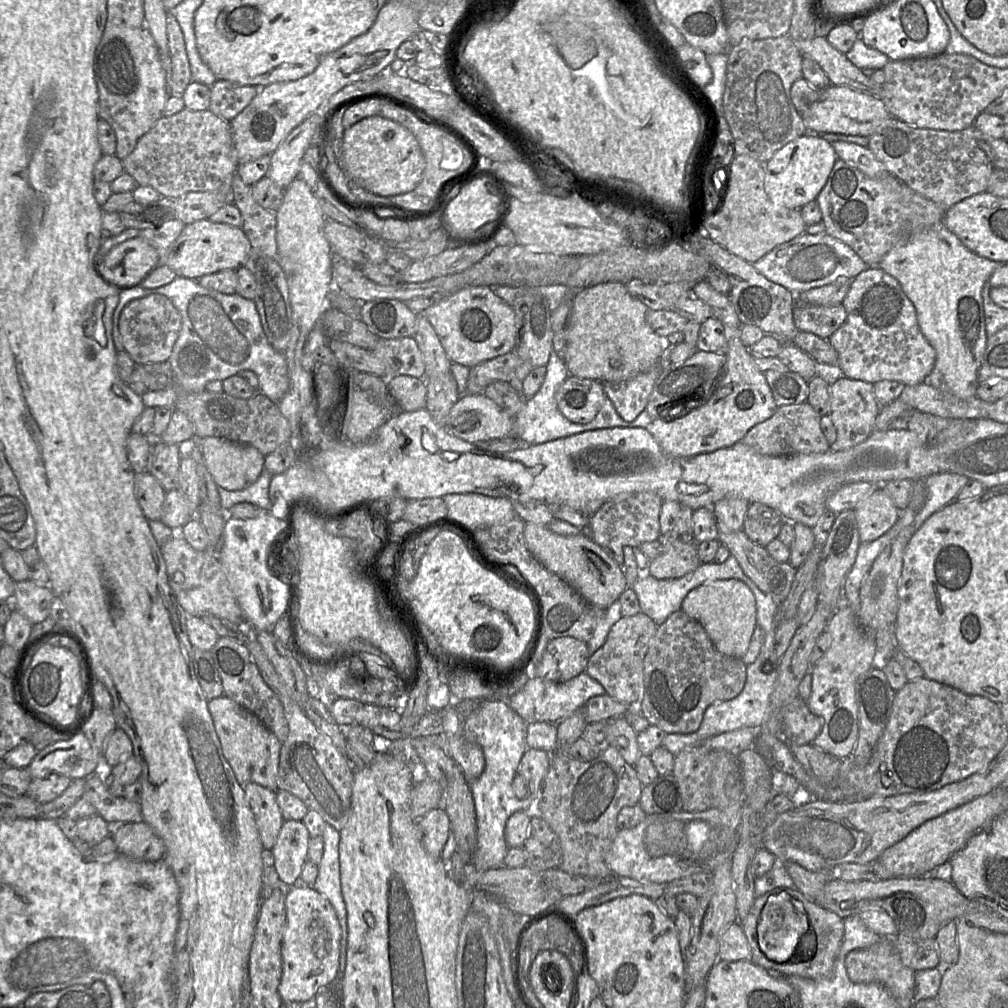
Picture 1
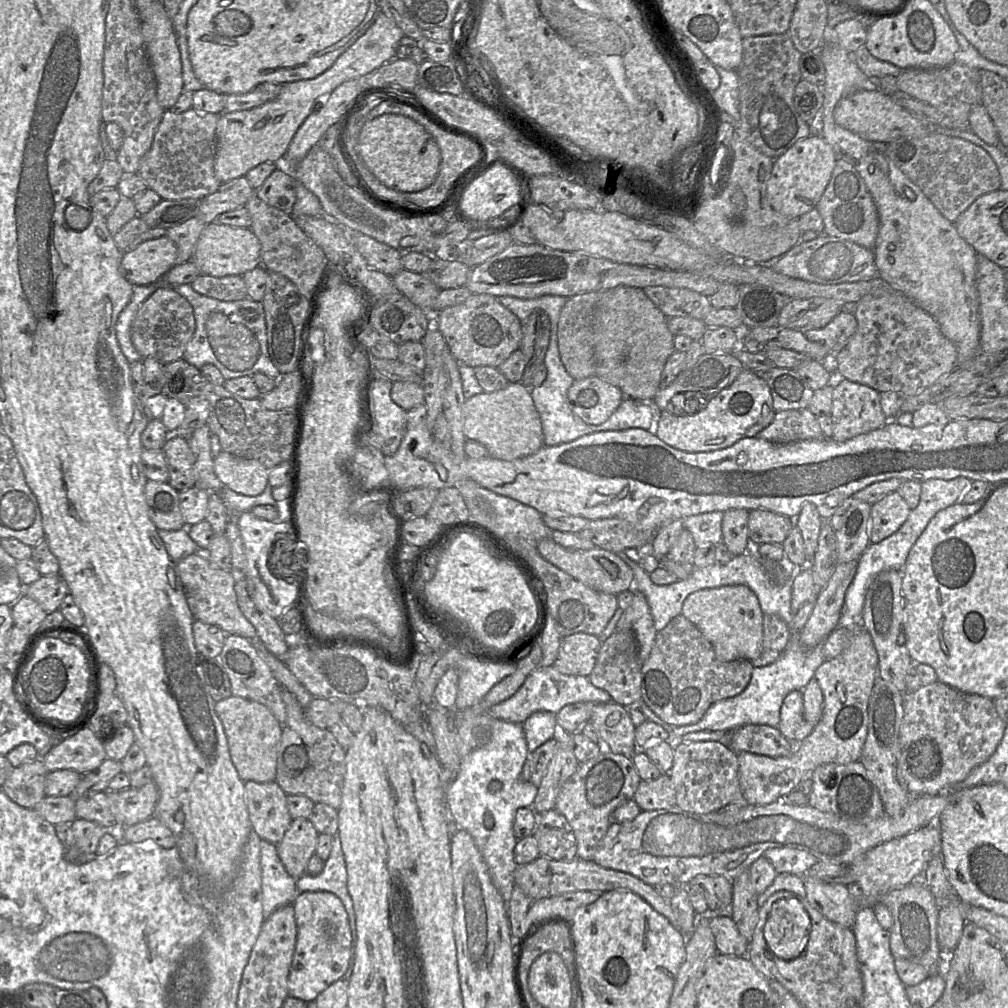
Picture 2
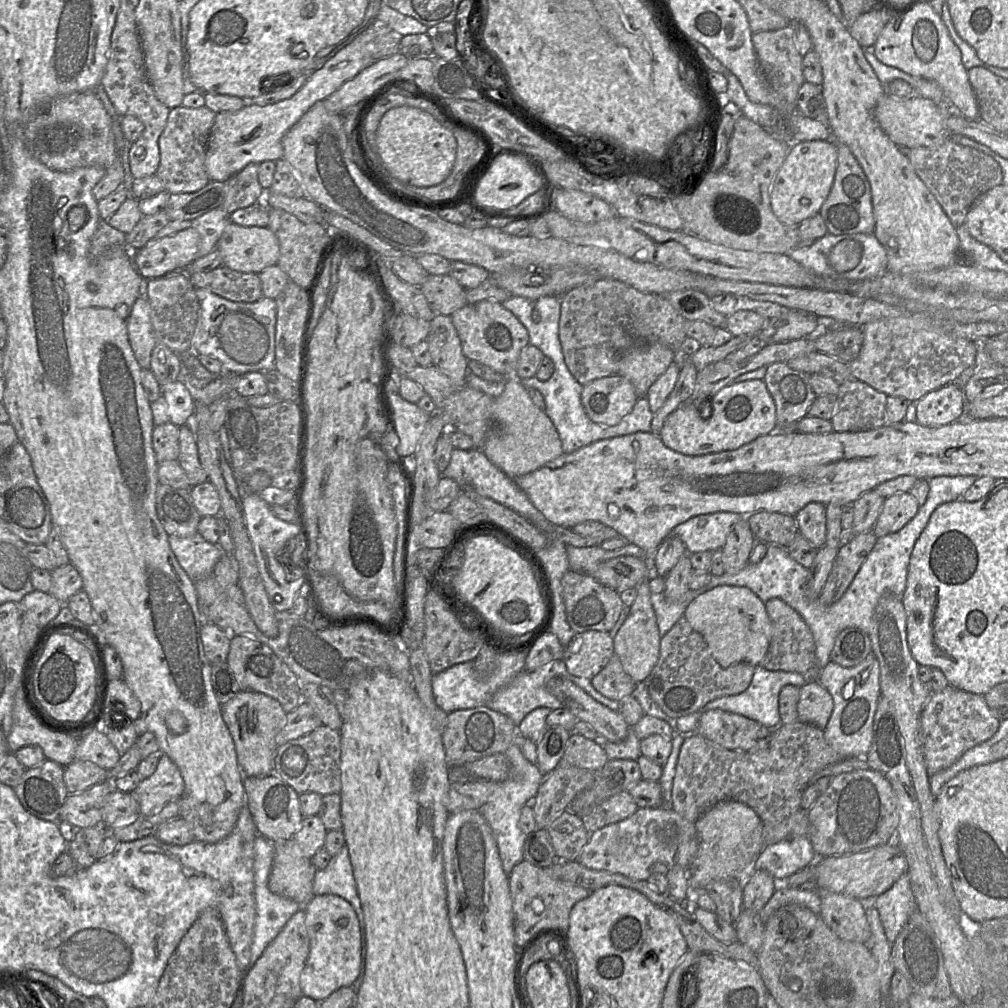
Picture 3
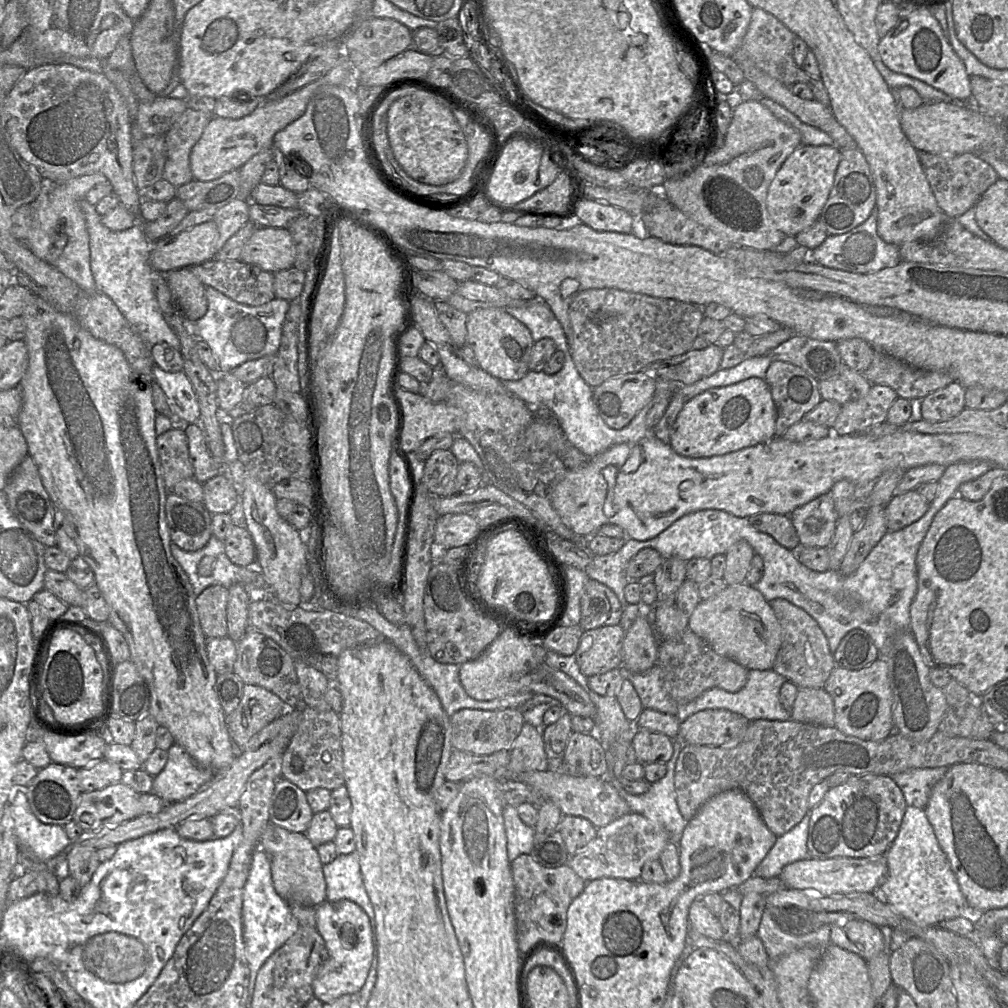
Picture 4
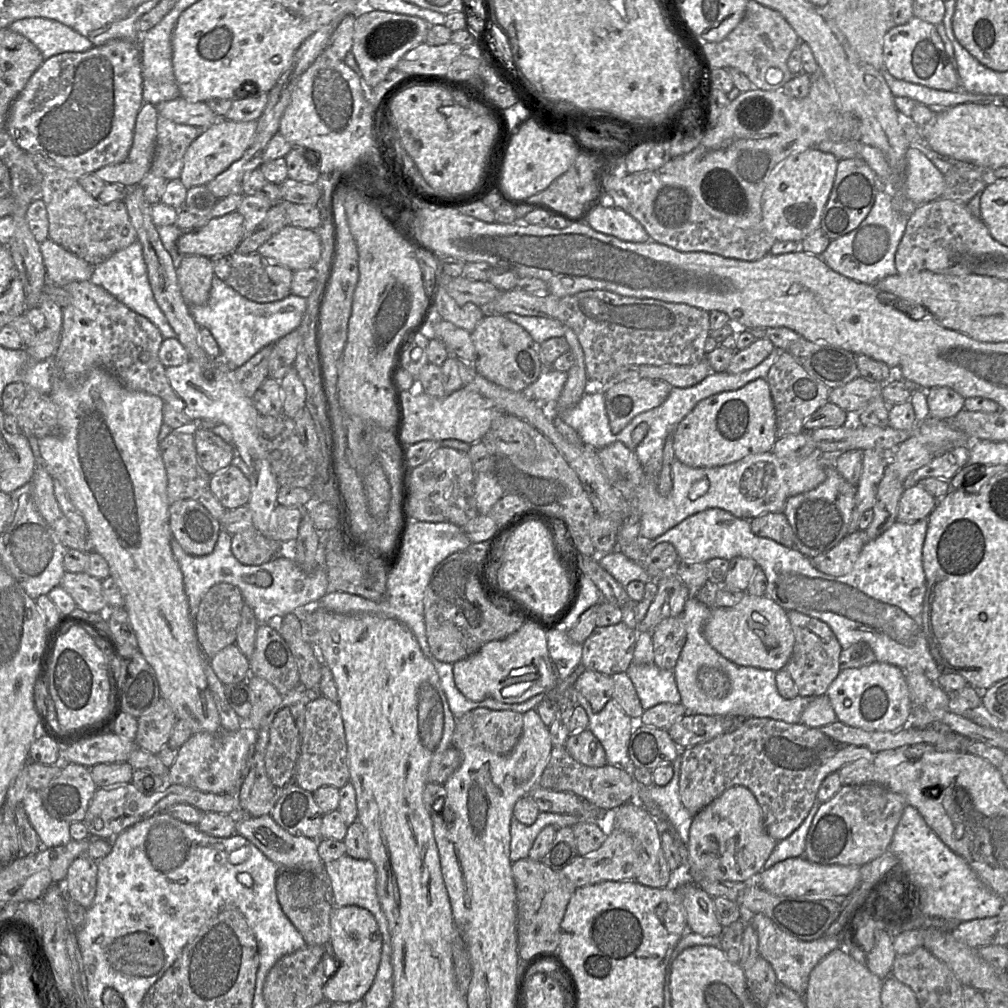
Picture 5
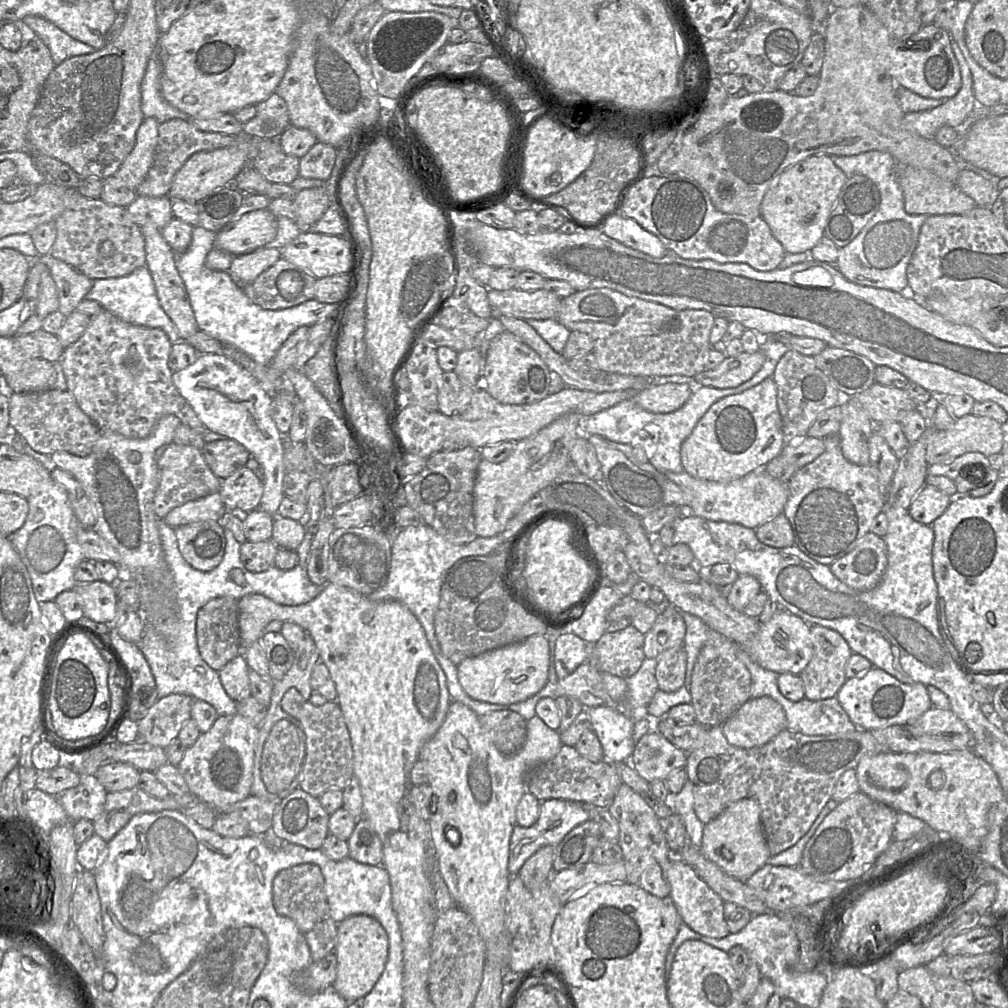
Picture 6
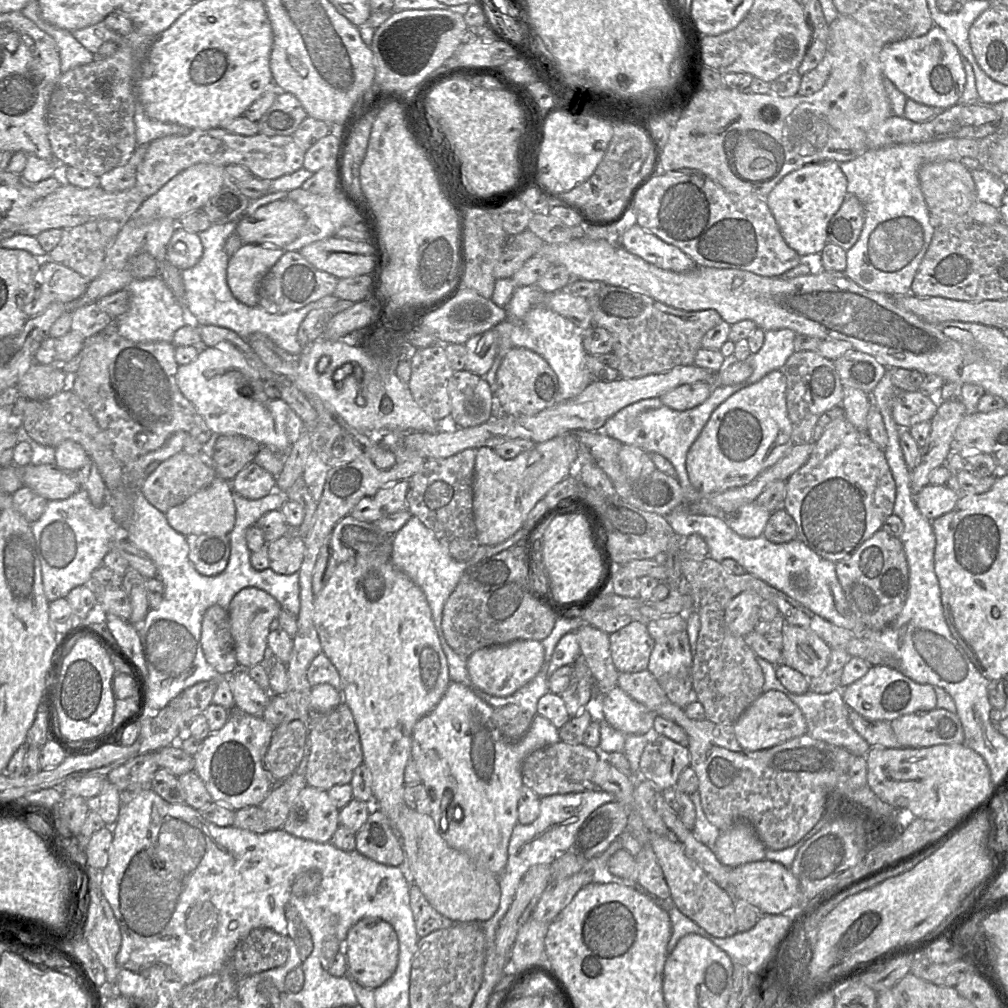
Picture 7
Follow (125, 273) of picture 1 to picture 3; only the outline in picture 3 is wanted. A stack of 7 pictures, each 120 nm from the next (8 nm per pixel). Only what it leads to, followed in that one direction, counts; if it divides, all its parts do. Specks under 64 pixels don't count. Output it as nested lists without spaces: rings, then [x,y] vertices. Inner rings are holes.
[[[189,227],[132,251],[132,262],[143,279],[160,278],[186,270],[197,259],[199,246],[200,234]]]

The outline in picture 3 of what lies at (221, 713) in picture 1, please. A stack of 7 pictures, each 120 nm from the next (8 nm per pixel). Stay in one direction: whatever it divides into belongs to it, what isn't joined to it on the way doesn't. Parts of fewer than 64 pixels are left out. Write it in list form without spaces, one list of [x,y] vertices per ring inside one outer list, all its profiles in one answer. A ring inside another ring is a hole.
[[[240,690],[231,700],[221,705],[223,720],[233,738],[239,767],[244,776],[267,776],[273,773],[274,759],[277,754],[276,735],[286,721],[286,714],[281,704],[274,698],[256,691]]]

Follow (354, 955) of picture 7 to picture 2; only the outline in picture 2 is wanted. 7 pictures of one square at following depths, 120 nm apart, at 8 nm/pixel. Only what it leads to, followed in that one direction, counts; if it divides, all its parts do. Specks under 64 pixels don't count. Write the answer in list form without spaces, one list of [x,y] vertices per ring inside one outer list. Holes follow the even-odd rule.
[[[328,891],[298,892],[292,905],[297,924],[297,940],[288,977],[288,993],[291,997],[312,1002],[331,984],[341,979],[349,968],[353,944],[348,913],[341,899]]]

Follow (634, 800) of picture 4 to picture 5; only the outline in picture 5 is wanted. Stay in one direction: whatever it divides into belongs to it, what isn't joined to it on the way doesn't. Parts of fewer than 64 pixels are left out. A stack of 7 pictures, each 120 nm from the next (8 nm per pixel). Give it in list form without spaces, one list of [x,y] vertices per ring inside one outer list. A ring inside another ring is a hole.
[[[678,746],[677,757],[672,762],[673,777],[665,786],[652,785],[647,787],[647,795],[660,808],[668,823],[678,833],[684,844],[688,843],[690,826],[693,817],[684,807],[679,793],[679,777],[682,753],[685,747]]]

